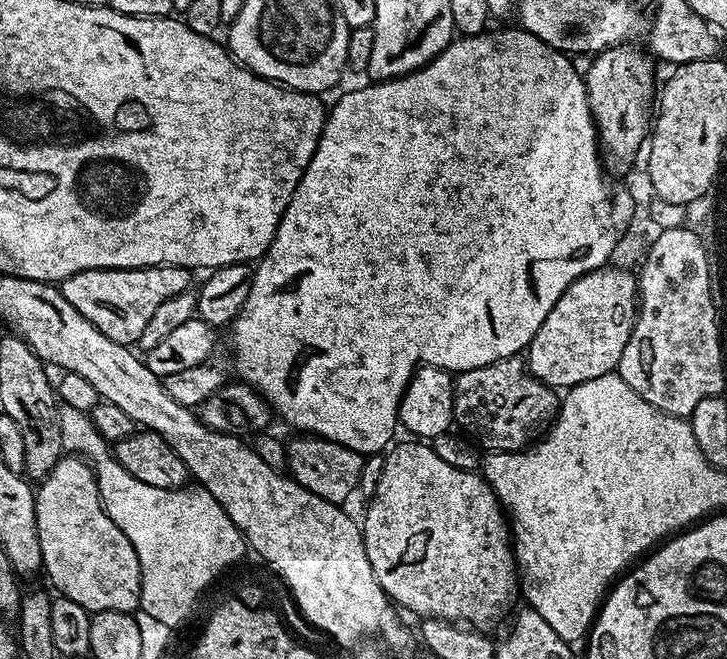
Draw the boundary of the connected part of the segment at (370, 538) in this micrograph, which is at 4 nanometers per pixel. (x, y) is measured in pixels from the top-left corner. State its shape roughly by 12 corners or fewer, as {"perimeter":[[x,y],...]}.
{"perimeter":[[431,443],[384,456],[362,531],[389,600],[487,629],[510,525]]}

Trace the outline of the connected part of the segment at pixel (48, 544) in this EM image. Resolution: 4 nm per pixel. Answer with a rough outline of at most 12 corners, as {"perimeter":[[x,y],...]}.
{"perimeter":[[87,460],[39,481],[42,568],[90,614],[140,607],[140,563]]}

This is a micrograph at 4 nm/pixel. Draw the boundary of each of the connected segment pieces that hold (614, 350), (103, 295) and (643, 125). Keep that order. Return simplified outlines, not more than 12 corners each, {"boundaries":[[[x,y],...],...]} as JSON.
{"boundaries":[[[595,268],[554,302],[526,367],[567,390],[619,369],[638,280]],[[171,264],[95,268],[60,293],[119,344],[135,345],[154,310],[189,291]],[[617,44],[584,89],[605,173],[624,176],[650,128],[652,64]]]}

